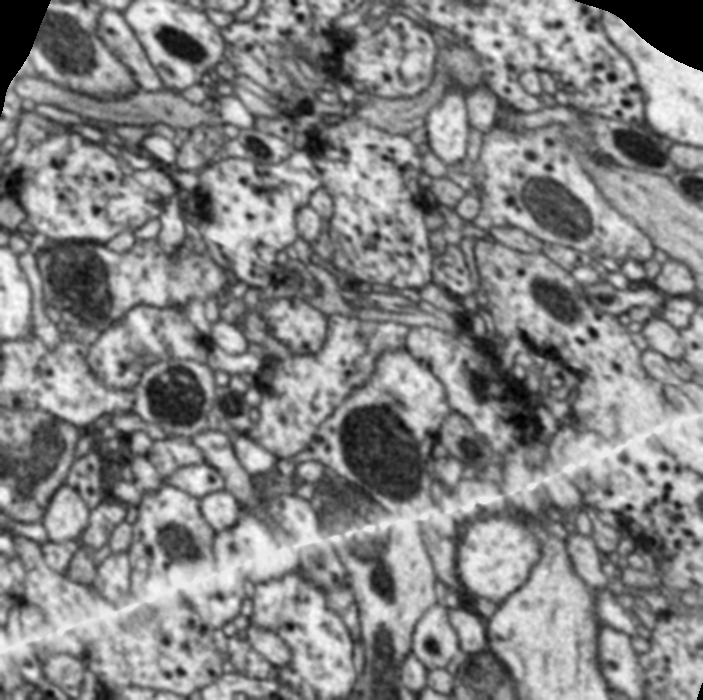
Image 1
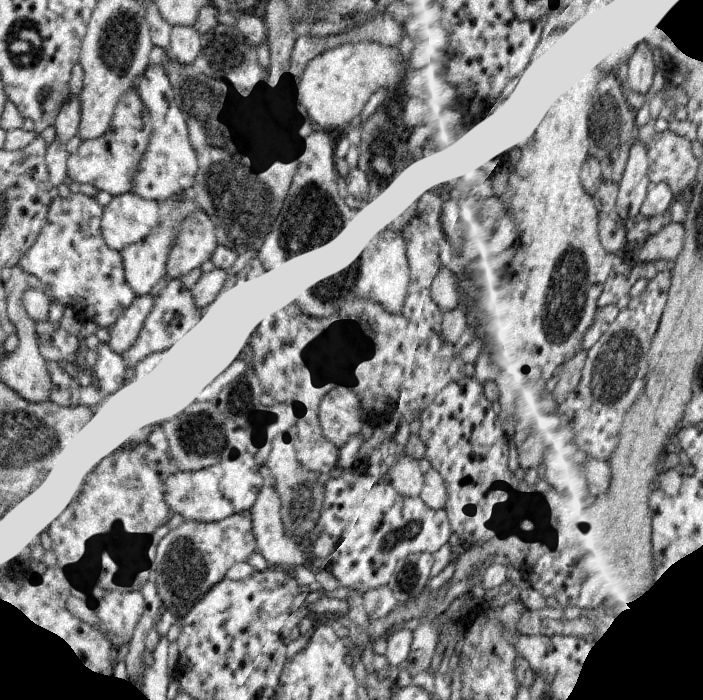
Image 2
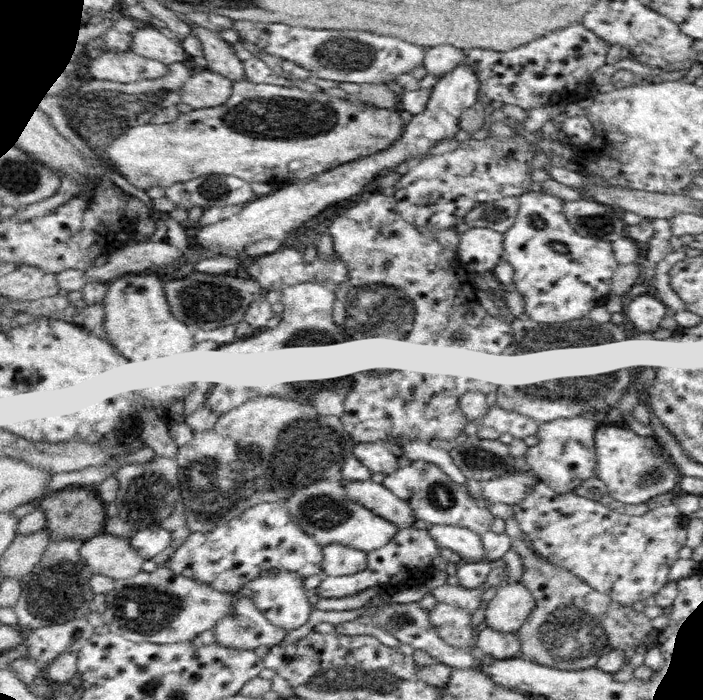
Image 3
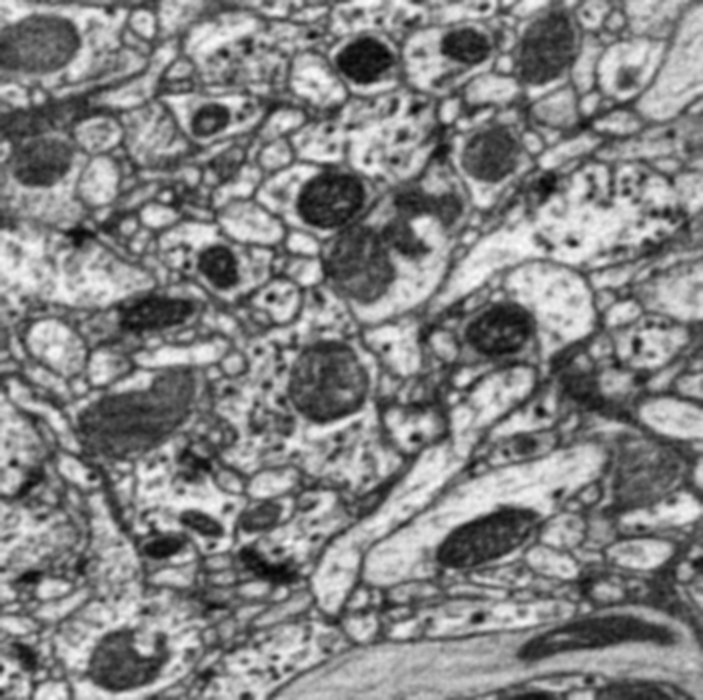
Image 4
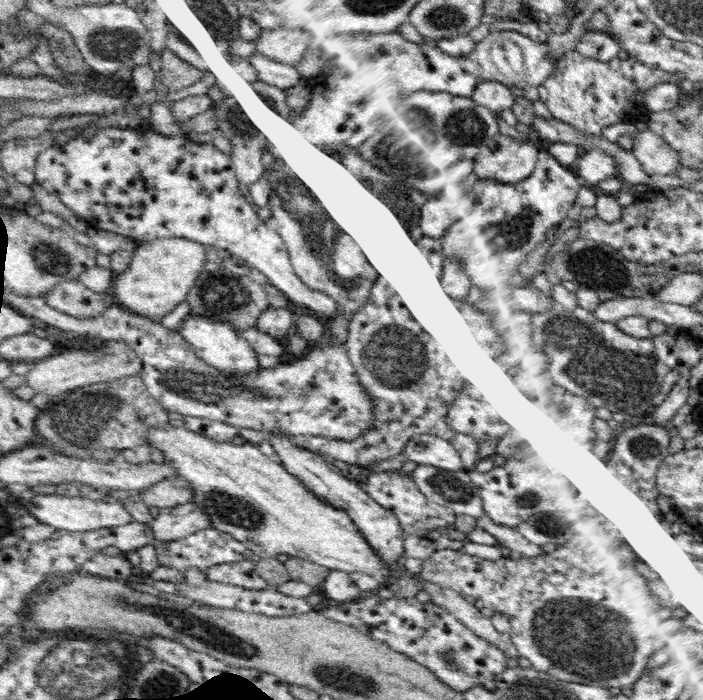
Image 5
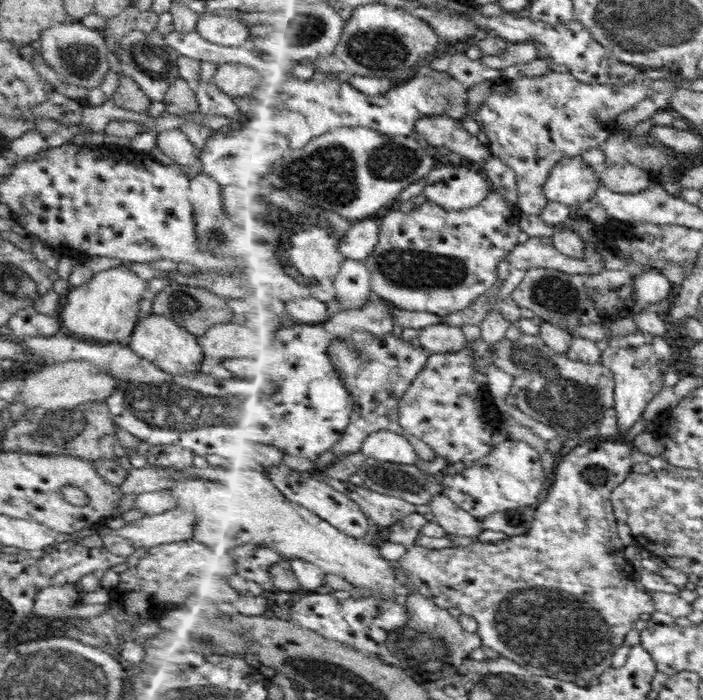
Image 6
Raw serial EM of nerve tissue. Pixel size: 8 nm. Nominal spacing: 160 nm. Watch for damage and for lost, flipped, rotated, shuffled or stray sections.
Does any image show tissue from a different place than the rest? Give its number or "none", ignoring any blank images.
none

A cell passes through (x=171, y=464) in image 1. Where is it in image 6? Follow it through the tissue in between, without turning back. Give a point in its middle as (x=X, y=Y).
(x=434, y=260)

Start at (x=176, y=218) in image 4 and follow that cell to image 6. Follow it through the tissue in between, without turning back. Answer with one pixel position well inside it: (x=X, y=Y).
(x=573, y=183)

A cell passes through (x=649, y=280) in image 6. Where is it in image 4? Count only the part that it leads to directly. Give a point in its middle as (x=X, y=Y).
(x=49, y=341)

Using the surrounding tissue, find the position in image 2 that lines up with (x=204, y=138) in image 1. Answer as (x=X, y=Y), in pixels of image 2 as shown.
(x=368, y=610)

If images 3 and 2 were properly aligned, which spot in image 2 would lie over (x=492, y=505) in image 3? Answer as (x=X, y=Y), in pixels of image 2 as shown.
(x=179, y=418)

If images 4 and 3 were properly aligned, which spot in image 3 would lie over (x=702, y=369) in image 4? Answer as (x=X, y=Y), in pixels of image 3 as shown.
(x=27, y=199)

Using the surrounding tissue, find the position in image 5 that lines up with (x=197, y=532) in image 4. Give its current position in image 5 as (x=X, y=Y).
(x=516, y=511)

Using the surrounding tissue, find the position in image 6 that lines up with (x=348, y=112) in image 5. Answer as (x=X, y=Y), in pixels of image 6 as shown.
(x=274, y=133)

